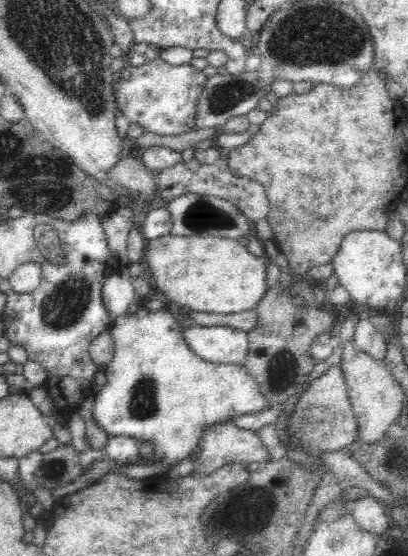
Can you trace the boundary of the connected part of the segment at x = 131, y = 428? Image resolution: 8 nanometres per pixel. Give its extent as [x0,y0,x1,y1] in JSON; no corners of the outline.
[93,306,271,465]

